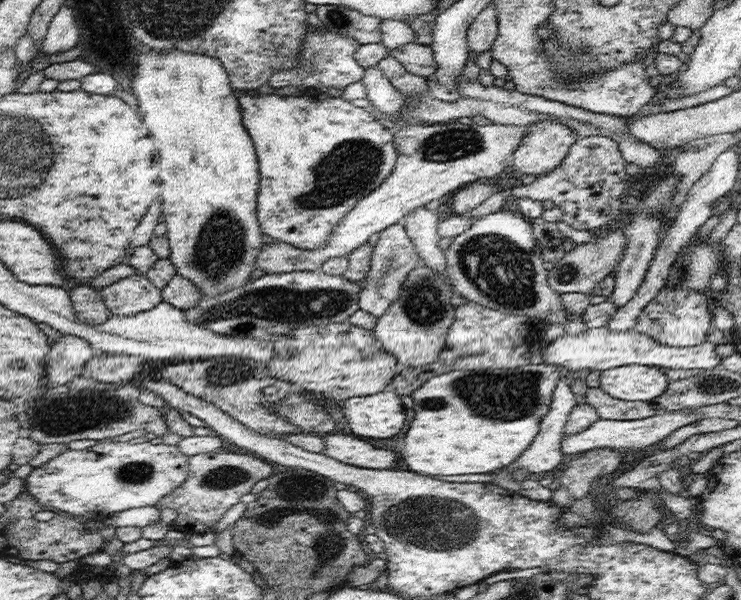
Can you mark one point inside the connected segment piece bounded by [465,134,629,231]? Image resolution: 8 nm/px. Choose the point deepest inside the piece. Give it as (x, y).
(589, 185)

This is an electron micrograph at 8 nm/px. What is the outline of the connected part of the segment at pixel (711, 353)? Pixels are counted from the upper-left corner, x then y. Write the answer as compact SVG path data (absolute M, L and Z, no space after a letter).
M606 327L586 328L578 336L563 335L544 349L544 360L547 364L558 365L565 371L606 371L625 365L645 365L668 369L700 369L712 370L718 368L722 358L716 354L717 344L705 341L694 347L670 347L650 339L646 334L630 329L616 332Z

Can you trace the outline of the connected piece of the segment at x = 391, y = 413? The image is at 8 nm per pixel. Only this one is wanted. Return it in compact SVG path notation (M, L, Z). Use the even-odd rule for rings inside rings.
M390 387L371 396L350 398L344 402L342 415L348 420L352 434L367 440L392 438L406 422L401 396Z

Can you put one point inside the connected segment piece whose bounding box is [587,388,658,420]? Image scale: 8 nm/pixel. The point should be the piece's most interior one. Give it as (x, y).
(608, 407)

